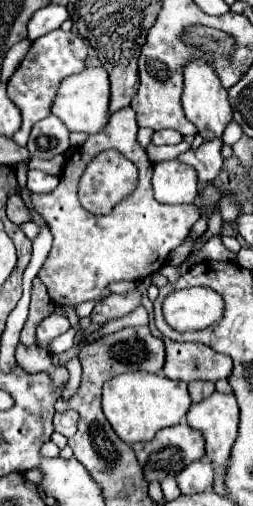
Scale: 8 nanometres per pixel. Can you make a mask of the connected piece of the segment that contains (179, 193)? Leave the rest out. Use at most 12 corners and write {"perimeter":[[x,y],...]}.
{"perimeter":[[179,160],[153,166],[161,204],[191,204],[199,178]]}

